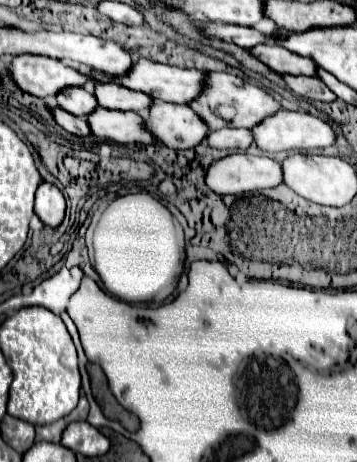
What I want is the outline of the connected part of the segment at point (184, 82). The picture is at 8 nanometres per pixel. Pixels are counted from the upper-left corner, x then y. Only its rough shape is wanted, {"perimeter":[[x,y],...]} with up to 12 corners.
{"perimeter":[[135,59],[111,77],[79,67],[97,83],[115,81],[153,101],[189,103],[203,73]]}

